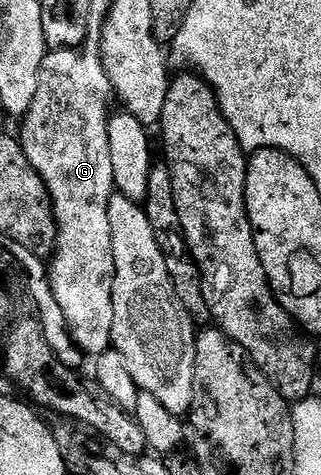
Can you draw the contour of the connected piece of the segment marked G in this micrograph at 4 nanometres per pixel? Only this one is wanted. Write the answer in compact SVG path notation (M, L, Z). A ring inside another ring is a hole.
M90 38L85 41L83 47L78 50L75 48L59 48L46 51L43 58L43 66L39 74L39 90L35 94L35 102L31 102L31 110L23 117L25 124L19 131L19 139L31 166L43 178L47 186L50 198L53 199L53 213L57 219L57 246L53 249L53 255L48 261L49 269L47 275L49 285L55 294L55 302L63 309L63 316L67 318L67 326L71 338L81 347L81 351L86 357L96 358L110 351L113 343L113 327L115 326L115 302L113 301L113 279L117 271L115 270L115 258L113 257L113 231L111 230L111 218L109 217L109 203L115 195L113 187L113 175L111 174L111 142L109 141L109 117L111 107L109 108L109 96L114 95L113 84L109 80L108 73L105 72L105 61L101 59L101 45L96 39Z

